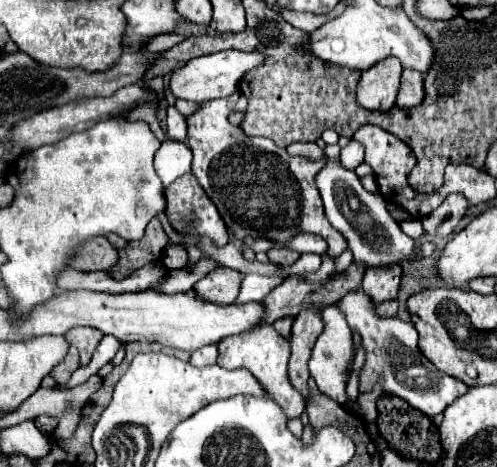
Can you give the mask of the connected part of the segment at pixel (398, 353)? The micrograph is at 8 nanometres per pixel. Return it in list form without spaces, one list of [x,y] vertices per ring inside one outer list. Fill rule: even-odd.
[[[350,290],[336,302],[336,308],[344,314],[350,330],[360,334],[362,348],[366,352],[364,366],[358,372],[360,392],[372,392],[376,384],[380,384],[384,394],[392,394],[404,398],[410,406],[424,410],[430,418],[444,412],[468,386],[444,372],[440,372],[428,358],[422,356],[418,348],[418,332],[412,322],[404,322],[398,316],[382,318],[376,314],[376,304],[364,290]]]

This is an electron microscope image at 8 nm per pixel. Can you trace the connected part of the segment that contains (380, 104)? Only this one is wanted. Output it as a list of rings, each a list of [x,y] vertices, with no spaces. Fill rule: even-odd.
[[[388,58],[388,62],[378,62],[376,66],[372,66],[372,70],[362,72],[356,86],[356,102],[366,110],[388,112],[394,106],[400,74],[402,66],[400,62],[396,62],[396,58]]]

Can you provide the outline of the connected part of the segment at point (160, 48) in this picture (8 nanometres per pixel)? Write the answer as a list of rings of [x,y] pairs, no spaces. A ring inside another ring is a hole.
[[[172,33],[172,34],[161,34],[152,38],[146,43],[143,51],[150,51],[152,53],[159,53],[169,50],[173,46],[181,43],[185,39],[184,36]]]

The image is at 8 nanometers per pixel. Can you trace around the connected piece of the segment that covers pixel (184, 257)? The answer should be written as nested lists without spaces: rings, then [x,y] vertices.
[[[170,244],[170,246],[166,246],[166,250],[162,254],[162,262],[164,262],[164,266],[168,270],[172,270],[172,268],[184,268],[186,262],[188,262],[188,254],[180,246]]]

